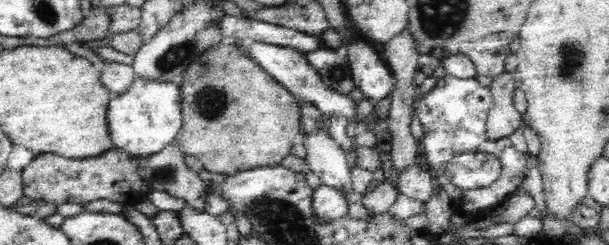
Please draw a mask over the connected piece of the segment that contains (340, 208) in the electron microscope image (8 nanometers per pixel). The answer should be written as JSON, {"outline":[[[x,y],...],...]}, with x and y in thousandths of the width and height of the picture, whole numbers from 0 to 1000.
{"outline":[[[527,747],[516,767],[514,857],[519,857],[519,890],[527,906],[540,906],[547,890],[560,890],[570,878],[575,837],[571,792],[562,767],[537,759]]]}

